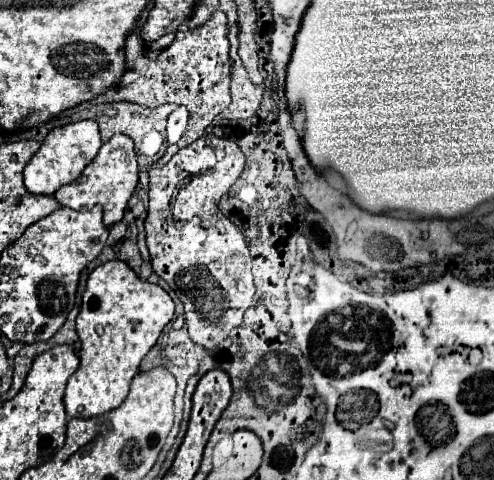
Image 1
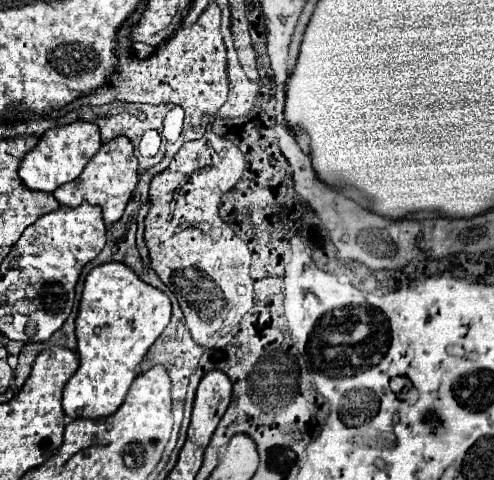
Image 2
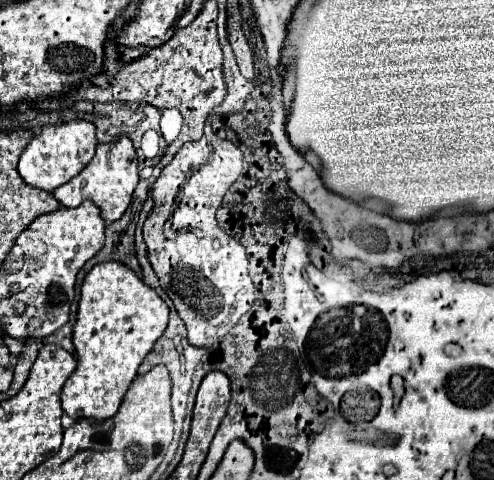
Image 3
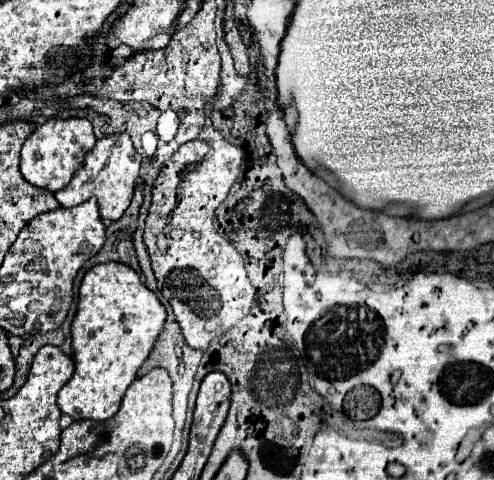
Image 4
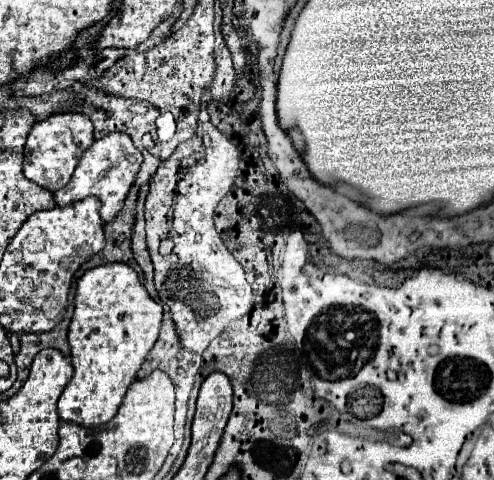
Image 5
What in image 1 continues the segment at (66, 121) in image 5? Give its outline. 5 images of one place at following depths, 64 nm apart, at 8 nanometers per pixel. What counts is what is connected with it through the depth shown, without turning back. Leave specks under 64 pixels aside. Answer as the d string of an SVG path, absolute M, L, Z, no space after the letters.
M80 120L54 128L42 142L40 150L24 168L24 186L32 194L54 194L60 186L74 182L102 146L98 124L94 120Z

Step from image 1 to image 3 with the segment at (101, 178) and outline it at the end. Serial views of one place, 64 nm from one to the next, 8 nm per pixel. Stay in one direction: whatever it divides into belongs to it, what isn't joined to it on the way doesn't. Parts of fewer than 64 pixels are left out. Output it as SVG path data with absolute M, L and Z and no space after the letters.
M118 136L112 142L98 144L96 154L88 162L88 166L76 178L72 178L64 186L56 188L52 194L66 208L74 208L74 206L82 204L84 200L92 200L102 210L102 218L106 222L114 222L128 208L136 184L138 184L138 156L136 156L136 150L134 150L128 136Z

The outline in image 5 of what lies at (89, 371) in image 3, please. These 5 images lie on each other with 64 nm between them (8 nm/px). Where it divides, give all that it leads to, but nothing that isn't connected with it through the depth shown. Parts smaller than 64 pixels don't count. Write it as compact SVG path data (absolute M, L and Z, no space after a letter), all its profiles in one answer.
M104 264L86 270L78 280L74 316L68 326L74 376L58 400L62 422L94 428L118 412L128 386L158 340L162 306L154 302L128 264Z

